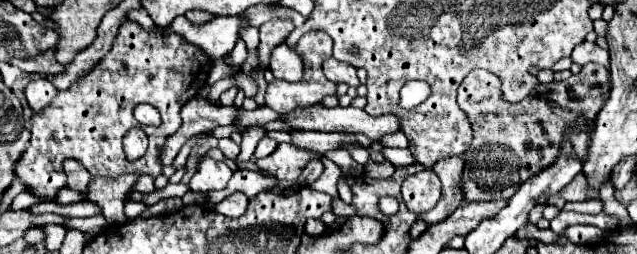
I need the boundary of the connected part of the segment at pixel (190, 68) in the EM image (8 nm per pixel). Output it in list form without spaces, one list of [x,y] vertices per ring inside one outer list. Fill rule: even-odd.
[[[126,21],[120,27],[110,53],[90,71],[90,75],[80,79],[68,91],[60,91],[44,111],[34,113],[34,117],[32,117],[32,135],[30,135],[30,141],[28,141],[28,149],[26,149],[26,153],[22,155],[22,159],[16,165],[18,179],[30,191],[34,191],[36,195],[50,197],[58,189],[64,187],[64,161],[66,159],[80,161],[90,171],[92,177],[120,177],[120,175],[130,173],[130,171],[150,173],[152,177],[158,177],[160,169],[162,169],[162,165],[158,161],[158,155],[160,155],[160,149],[164,145],[164,139],[166,139],[166,135],[172,135],[180,127],[180,123],[182,123],[180,107],[188,99],[192,99],[198,93],[198,89],[206,83],[206,75],[208,75],[210,65],[212,65],[210,59],[196,45],[188,43],[186,39],[176,35],[174,31],[170,31],[170,29],[144,31],[144,29],[138,27],[138,23]],[[138,103],[150,103],[160,111],[162,125],[158,129],[154,129],[154,133],[148,133],[148,127],[140,125],[134,119],[132,111],[134,111],[134,107]],[[132,127],[144,129],[148,133],[150,145],[148,145],[146,155],[142,155],[140,159],[130,163],[126,159],[124,151],[122,151],[122,139]]]

